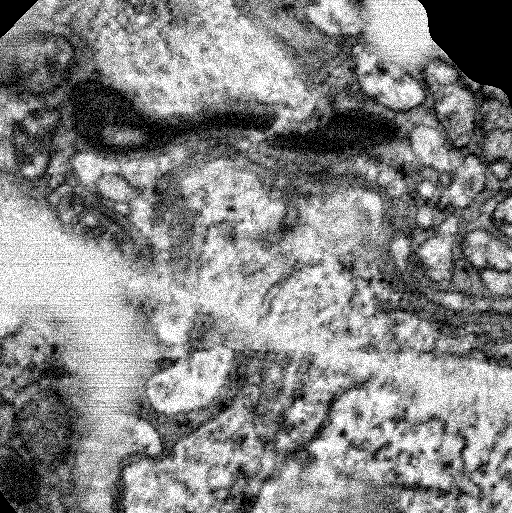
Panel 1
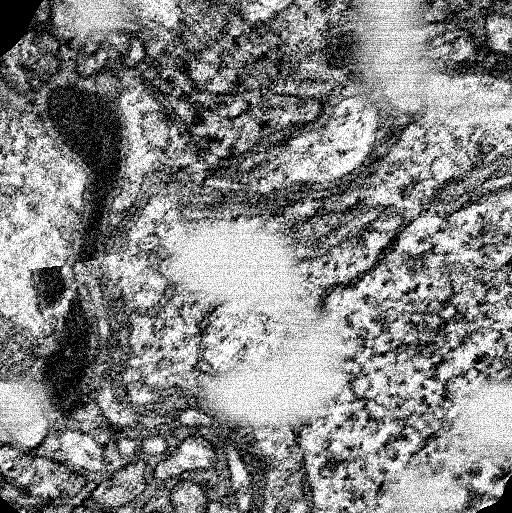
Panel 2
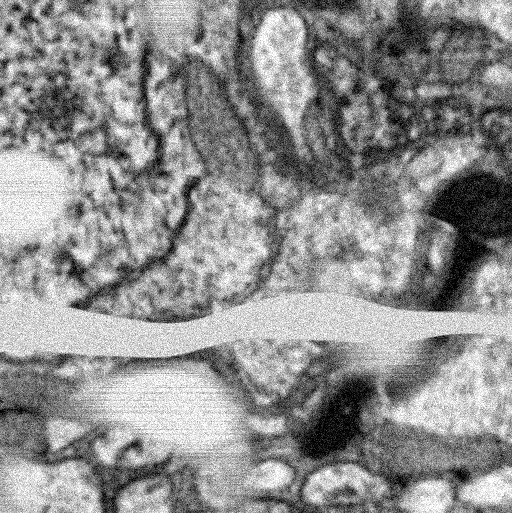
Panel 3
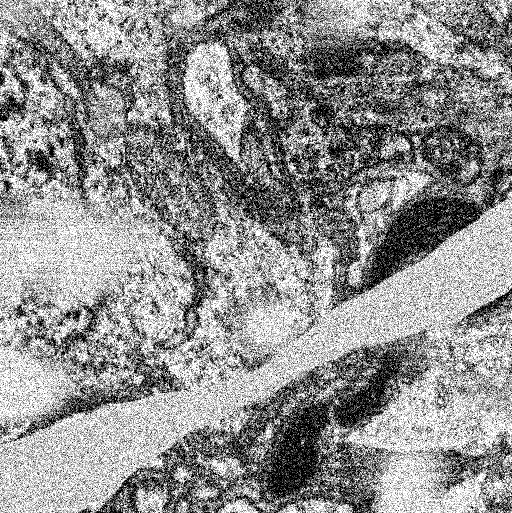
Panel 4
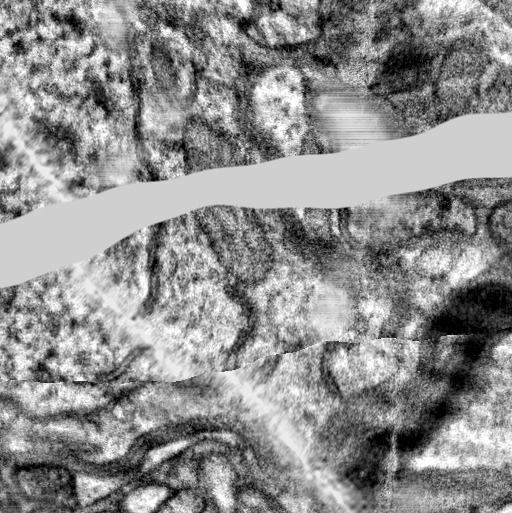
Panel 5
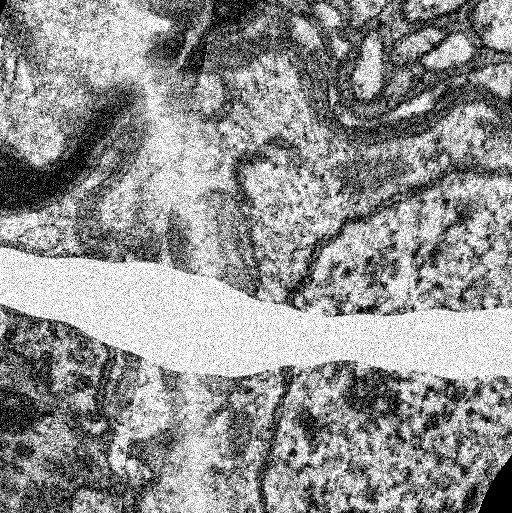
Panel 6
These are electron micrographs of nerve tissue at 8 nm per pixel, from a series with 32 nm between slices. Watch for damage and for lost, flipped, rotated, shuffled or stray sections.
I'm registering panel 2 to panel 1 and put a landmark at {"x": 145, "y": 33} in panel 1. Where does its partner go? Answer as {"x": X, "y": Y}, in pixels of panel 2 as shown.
{"x": 2, "y": 168}

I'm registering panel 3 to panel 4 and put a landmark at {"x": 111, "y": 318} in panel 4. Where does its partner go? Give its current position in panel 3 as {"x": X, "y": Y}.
{"x": 192, "y": 241}

